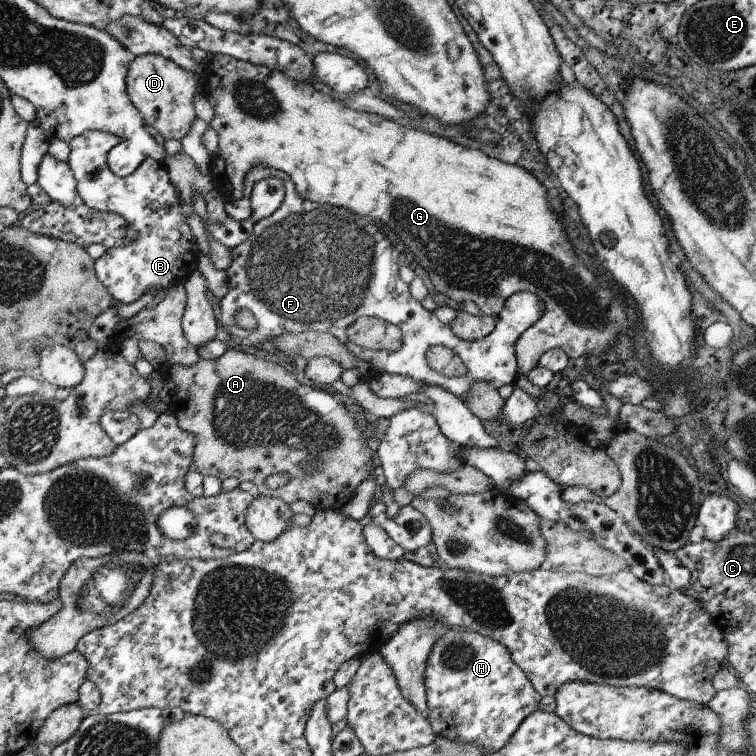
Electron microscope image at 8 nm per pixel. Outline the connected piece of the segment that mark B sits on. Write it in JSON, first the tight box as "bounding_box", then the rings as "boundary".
{"bounding_box":[67,131,201,304],"boundary":[[[84,131],[82,135],[76,135],[69,142],[70,154],[67,163],[76,179],[79,200],[100,212],[114,212],[122,216],[130,224],[130,228],[136,230],[138,234],[134,242],[128,242],[120,248],[109,248],[95,260],[95,275],[110,290],[115,303],[128,304],[142,298],[142,295],[152,288],[156,292],[166,291],[174,284],[184,282],[197,268],[200,268],[201,251],[200,240],[195,239],[191,228],[186,224],[186,218],[180,210],[180,200],[178,200],[176,189],[172,186],[162,162],[146,158],[130,176],[125,177],[116,176],[110,171],[106,156],[119,142],[121,142],[121,137],[106,131]]]}

